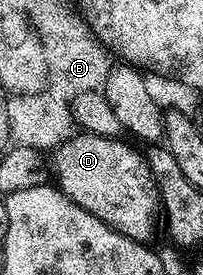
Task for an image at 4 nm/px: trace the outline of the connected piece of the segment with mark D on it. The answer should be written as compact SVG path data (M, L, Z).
M77 132L70 140L56 147L50 158L50 166L54 171L54 182L58 189L74 204L86 208L90 216L98 216L110 228L114 228L122 236L135 242L151 243L152 233L156 230L156 218L161 217L160 190L156 187L156 177L148 166L148 159L132 146L120 142L119 137L107 138L87 132Z

